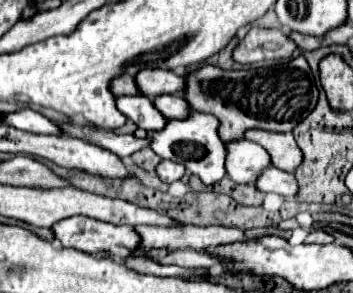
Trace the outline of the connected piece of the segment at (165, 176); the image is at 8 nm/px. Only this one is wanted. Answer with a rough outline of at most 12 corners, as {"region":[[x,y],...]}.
{"region":[[162,160],[156,172],[170,184],[186,174],[186,168],[172,160]]}

